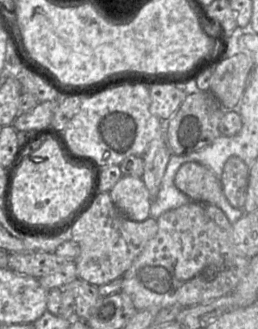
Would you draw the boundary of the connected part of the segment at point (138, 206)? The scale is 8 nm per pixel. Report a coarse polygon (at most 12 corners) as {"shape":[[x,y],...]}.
{"shape":[[123,175],[109,195],[128,219],[150,217],[142,178]]}

